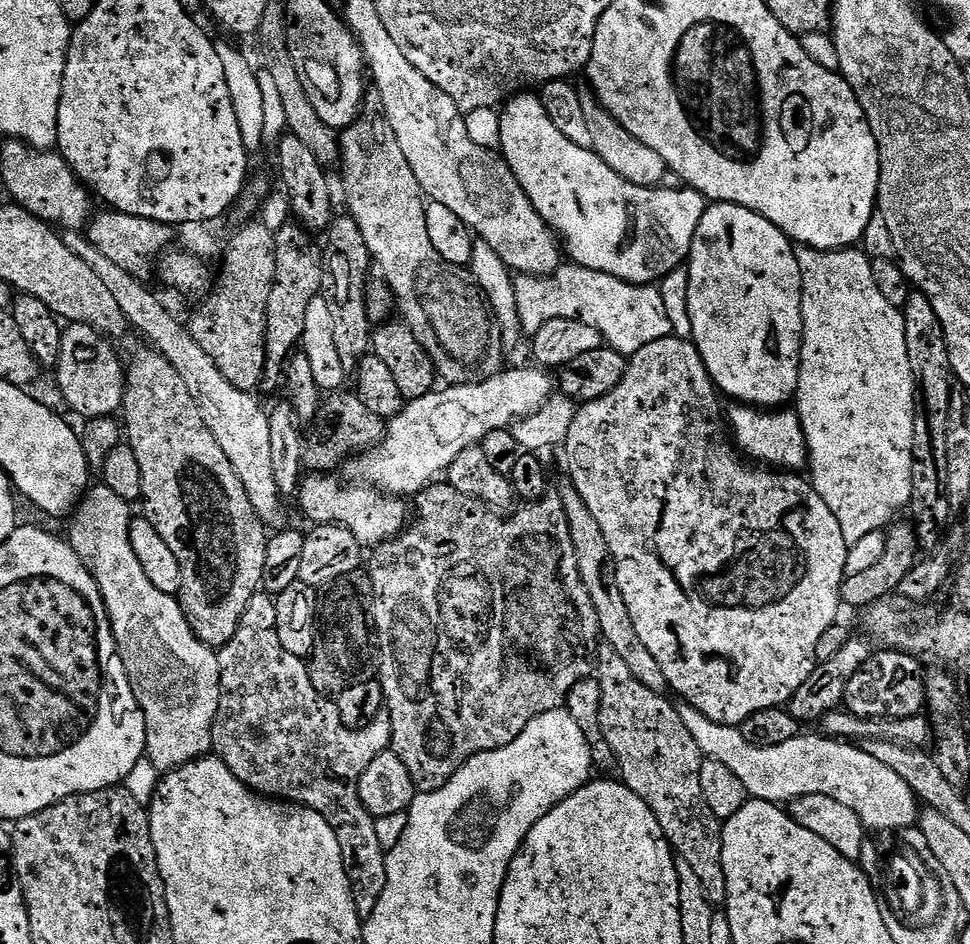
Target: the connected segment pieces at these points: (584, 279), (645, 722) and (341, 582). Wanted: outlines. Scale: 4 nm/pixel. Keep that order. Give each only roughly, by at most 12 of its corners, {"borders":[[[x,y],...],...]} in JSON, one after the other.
{"borders":[[[564,262],[517,275],[520,331],[594,326],[631,358],[672,335],[651,284]],[[608,644],[594,656],[619,779],[714,906],[721,821],[698,742]],[[372,580],[324,585],[311,691],[335,698],[377,679]]]}

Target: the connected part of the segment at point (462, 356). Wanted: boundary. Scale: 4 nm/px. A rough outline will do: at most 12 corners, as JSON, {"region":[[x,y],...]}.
{"region":[[375,86],[339,138],[347,215],[441,381],[489,380],[506,337],[426,230]]}

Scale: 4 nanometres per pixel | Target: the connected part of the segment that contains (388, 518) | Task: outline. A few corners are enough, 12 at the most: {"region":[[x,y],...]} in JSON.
{"region":[[308,474],[300,508],[313,525],[337,524],[361,546],[379,546],[410,523],[399,496],[343,488]]}

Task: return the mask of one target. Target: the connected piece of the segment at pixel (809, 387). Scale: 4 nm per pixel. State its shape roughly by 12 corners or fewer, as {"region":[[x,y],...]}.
{"region":[[796,248],[794,411],[851,546],[912,503],[904,313]]}

